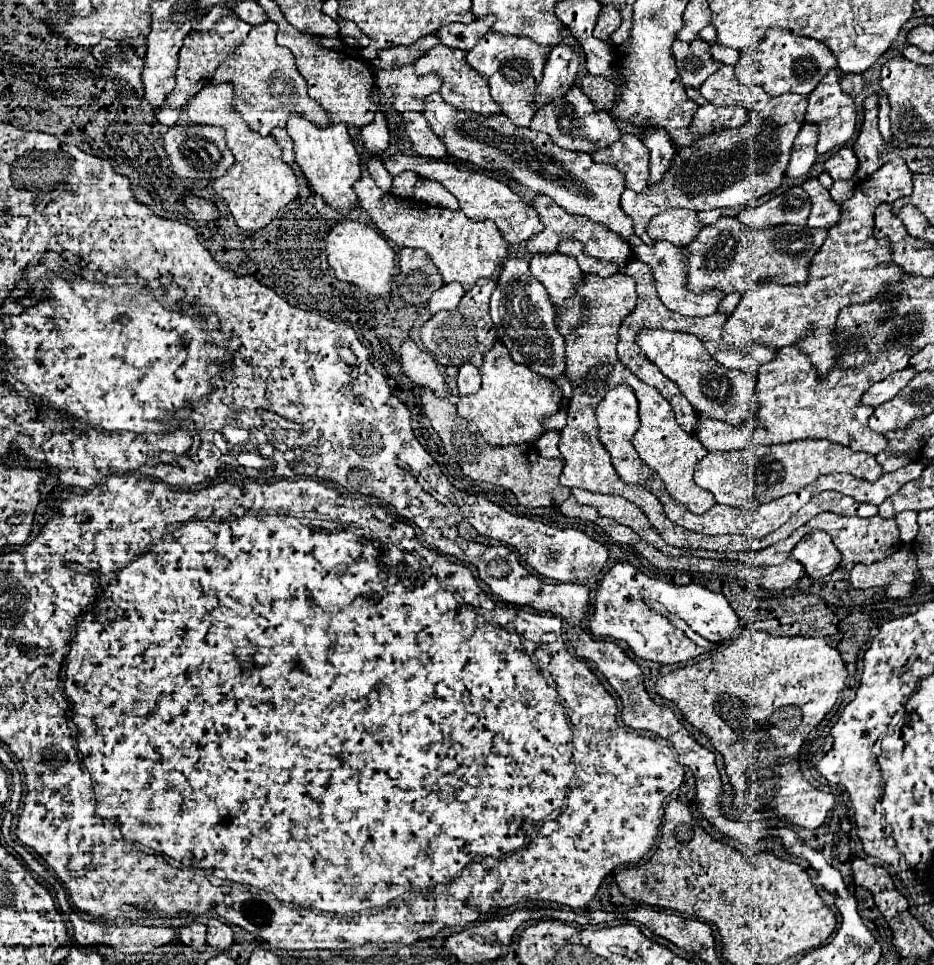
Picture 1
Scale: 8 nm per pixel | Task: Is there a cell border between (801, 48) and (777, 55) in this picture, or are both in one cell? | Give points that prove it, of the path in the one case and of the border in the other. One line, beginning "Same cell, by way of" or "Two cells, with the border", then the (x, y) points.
Same cell, by way of (792, 49)

